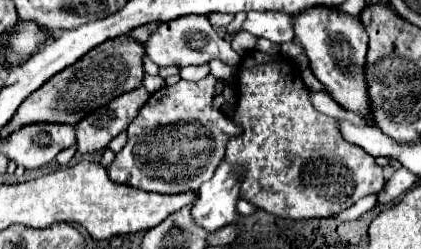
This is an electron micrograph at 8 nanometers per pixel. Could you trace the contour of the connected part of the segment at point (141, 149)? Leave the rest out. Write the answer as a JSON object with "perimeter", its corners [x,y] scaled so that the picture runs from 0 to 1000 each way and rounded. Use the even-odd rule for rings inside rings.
{"perimeter":[[[506,301],[468,333],[444,333],[435,414],[416,414],[430,438],[425,462],[387,462],[387,422],[397,430],[401,398],[387,390],[387,349],[368,365],[311,486],[302,582],[273,622],[264,679],[254,679],[264,727],[397,783],[468,767],[477,735],[496,727],[515,663],[534,639],[544,558],[577,526],[553,478],[506,430],[513,333]]]}

